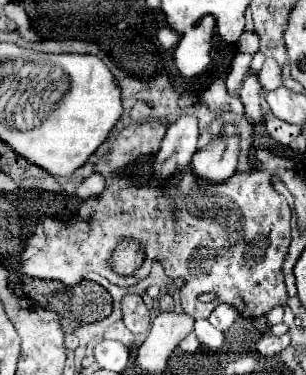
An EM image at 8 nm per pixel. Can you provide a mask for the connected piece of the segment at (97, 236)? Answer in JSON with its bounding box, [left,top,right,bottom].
[24,121,290,319]

